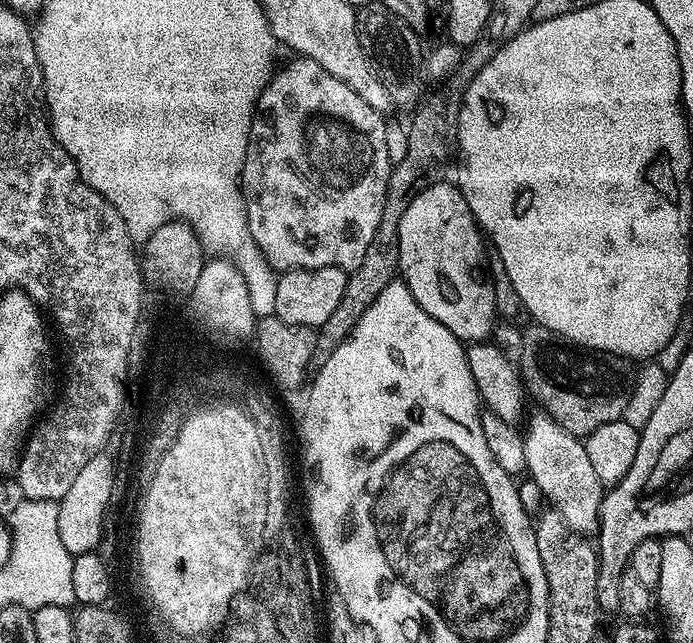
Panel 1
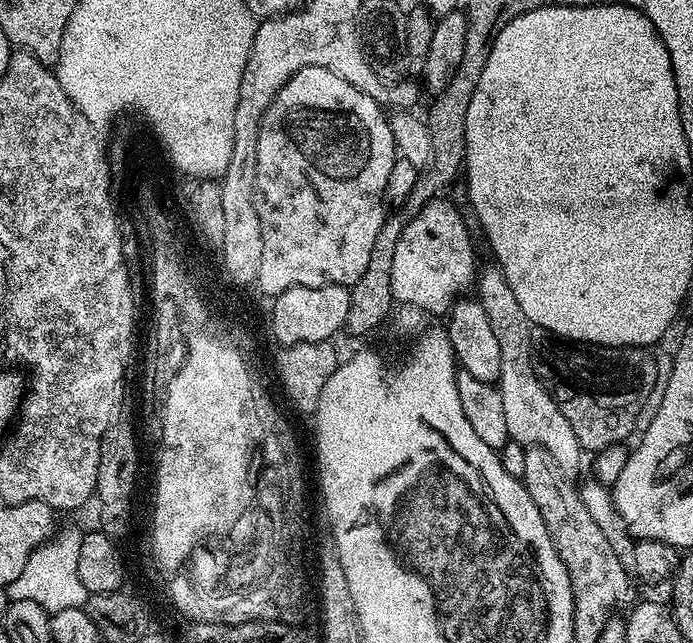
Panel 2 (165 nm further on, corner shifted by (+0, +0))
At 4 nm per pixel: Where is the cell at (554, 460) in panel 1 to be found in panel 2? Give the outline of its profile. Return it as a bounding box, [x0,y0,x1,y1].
[476,264,584,475]

